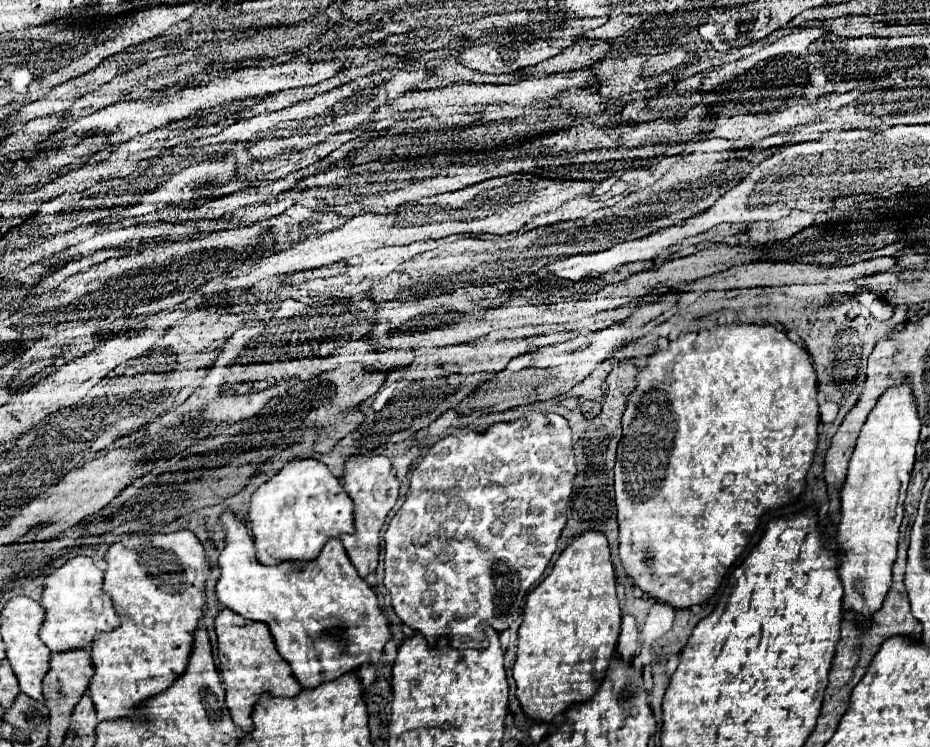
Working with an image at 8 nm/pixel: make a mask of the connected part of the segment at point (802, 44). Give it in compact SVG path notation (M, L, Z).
M823 27L802 28L763 47L752 56L743 58L743 73L755 67L760 61L774 59L781 54L804 55L810 43L825 33Z

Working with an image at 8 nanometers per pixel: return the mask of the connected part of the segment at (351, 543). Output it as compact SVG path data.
M349 455L345 459L345 475L341 477L343 487L347 495L353 499L355 505L355 531L343 533L339 539L343 541L343 547L355 565L357 573L361 577L367 577L375 571L377 559L379 559L379 531L383 527L383 521L391 507L397 501L399 495L399 481L397 477L391 477L391 461L385 455Z

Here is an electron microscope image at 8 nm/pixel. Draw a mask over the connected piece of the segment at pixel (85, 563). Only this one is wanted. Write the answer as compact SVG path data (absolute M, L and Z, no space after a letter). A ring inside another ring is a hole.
M77 555L65 565L53 569L53 577L43 577L41 605L45 607L45 619L39 629L39 639L53 651L67 651L75 647L89 647L91 639L101 631L111 631L119 625L111 597L101 591L103 571L91 557Z

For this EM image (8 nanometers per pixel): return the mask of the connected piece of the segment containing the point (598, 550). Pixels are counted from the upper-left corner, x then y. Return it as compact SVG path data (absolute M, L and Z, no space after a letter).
M587 529L577 535L571 545L563 549L555 561L551 575L545 577L533 591L529 591L523 607L523 623L517 639L517 659L513 665L513 679L517 683L517 699L527 717L551 723L553 717L567 711L571 703L587 701L603 679L603 673L615 653L621 627L621 609L615 591L615 573L611 565L609 543L603 531Z

